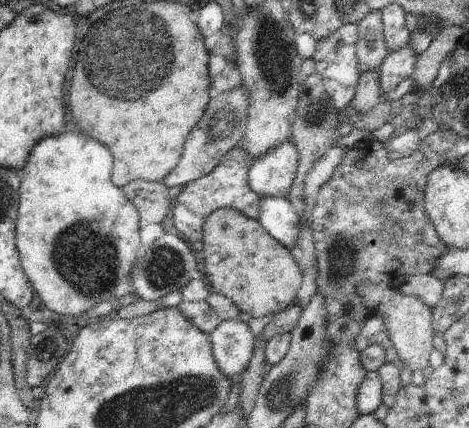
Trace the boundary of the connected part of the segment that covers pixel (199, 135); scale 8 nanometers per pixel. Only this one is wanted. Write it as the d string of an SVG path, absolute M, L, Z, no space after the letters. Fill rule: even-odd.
M243 83L210 98L203 117L187 136L179 163L161 182L175 192L189 182L211 173L219 165L221 158L237 146L246 134L250 98L251 94Z

